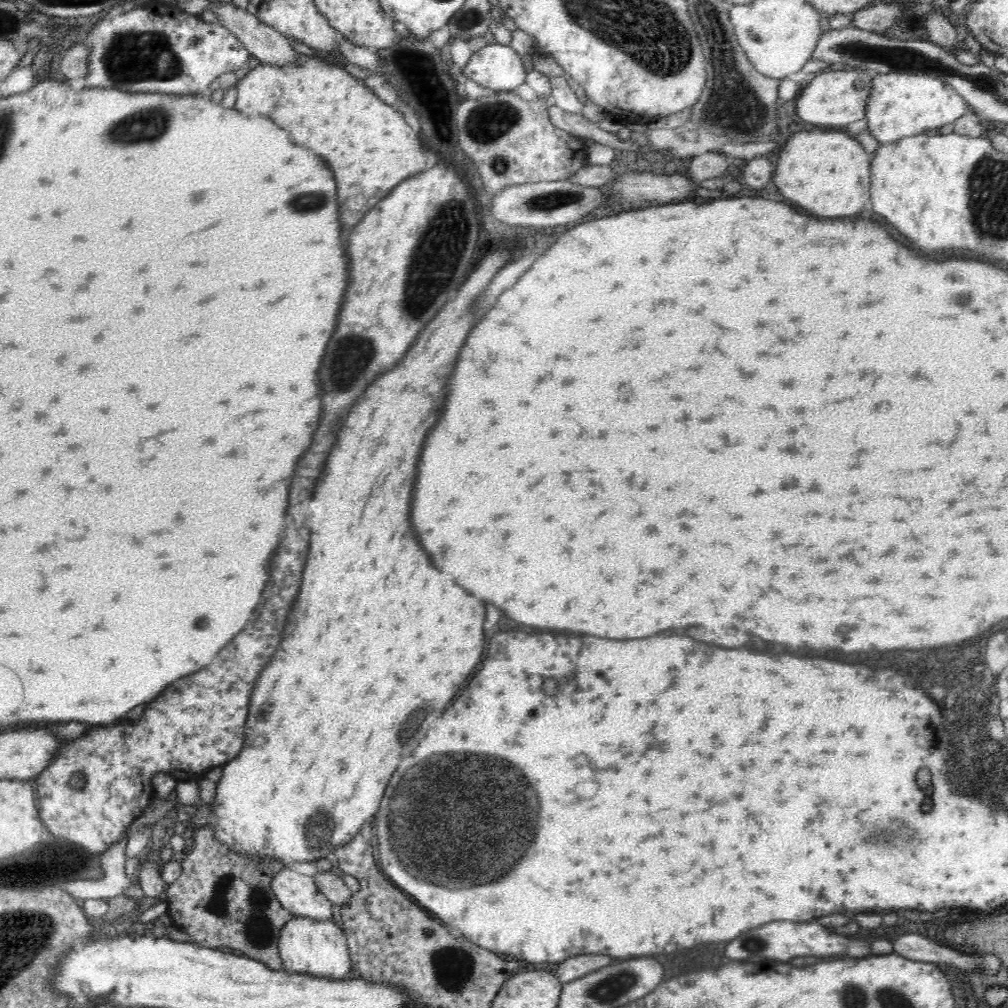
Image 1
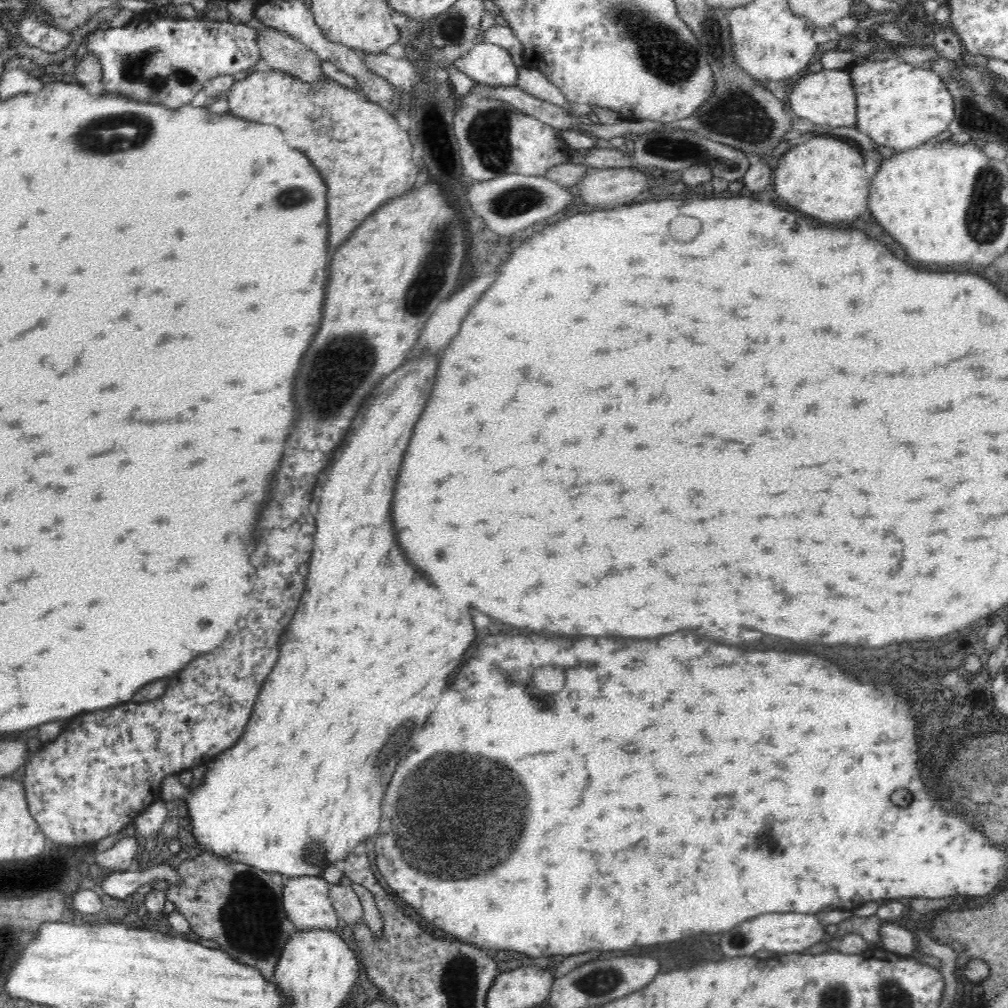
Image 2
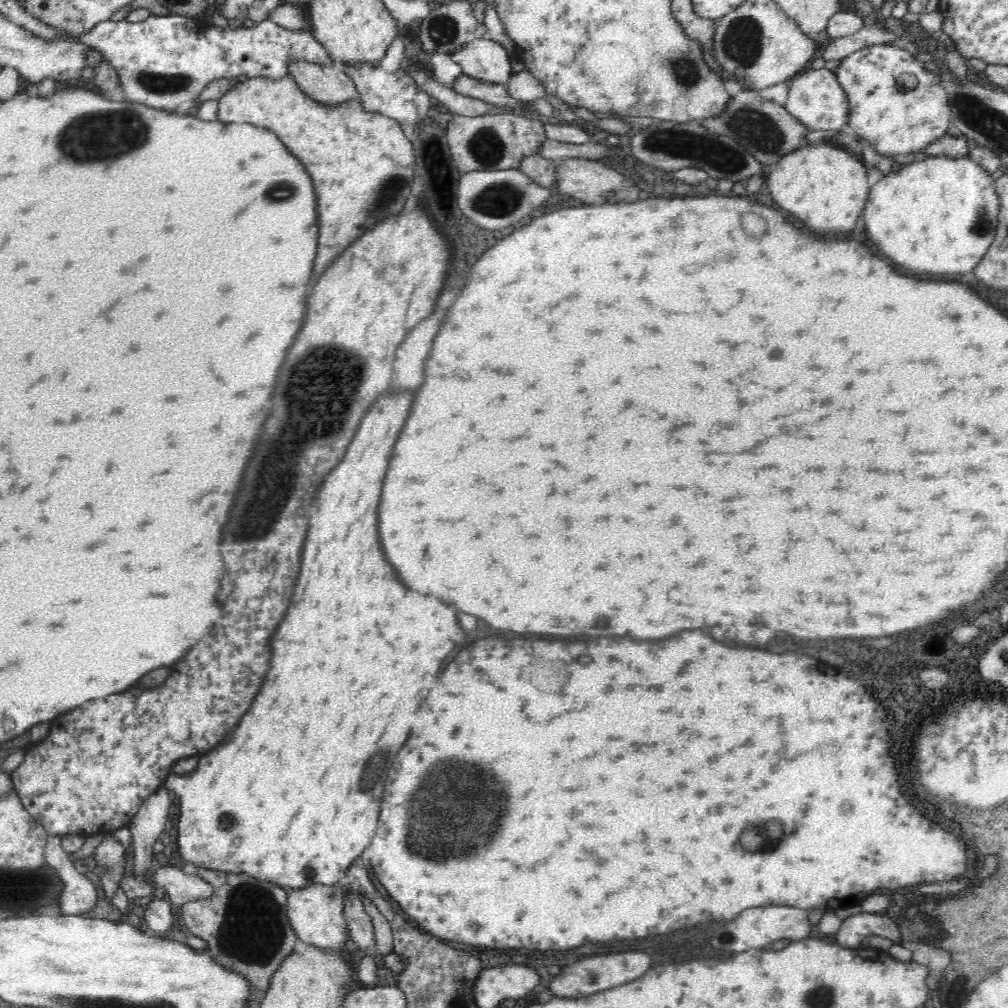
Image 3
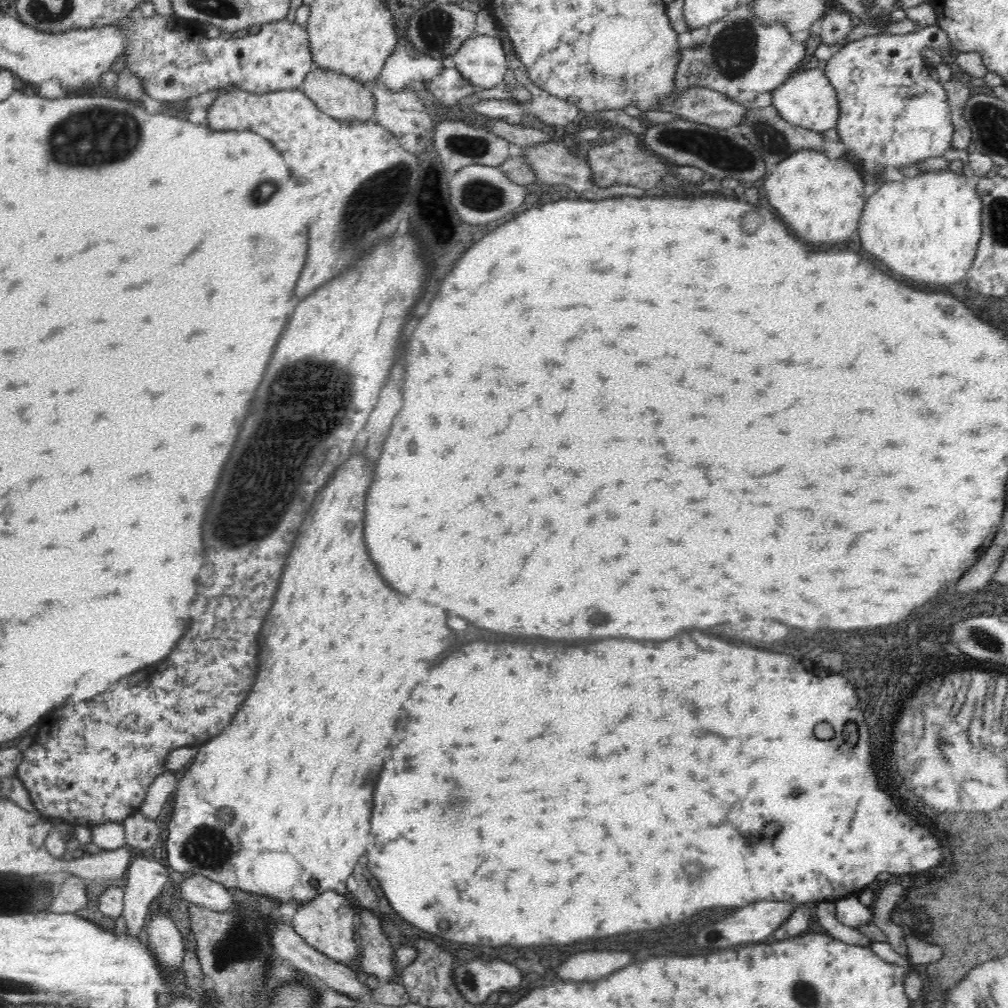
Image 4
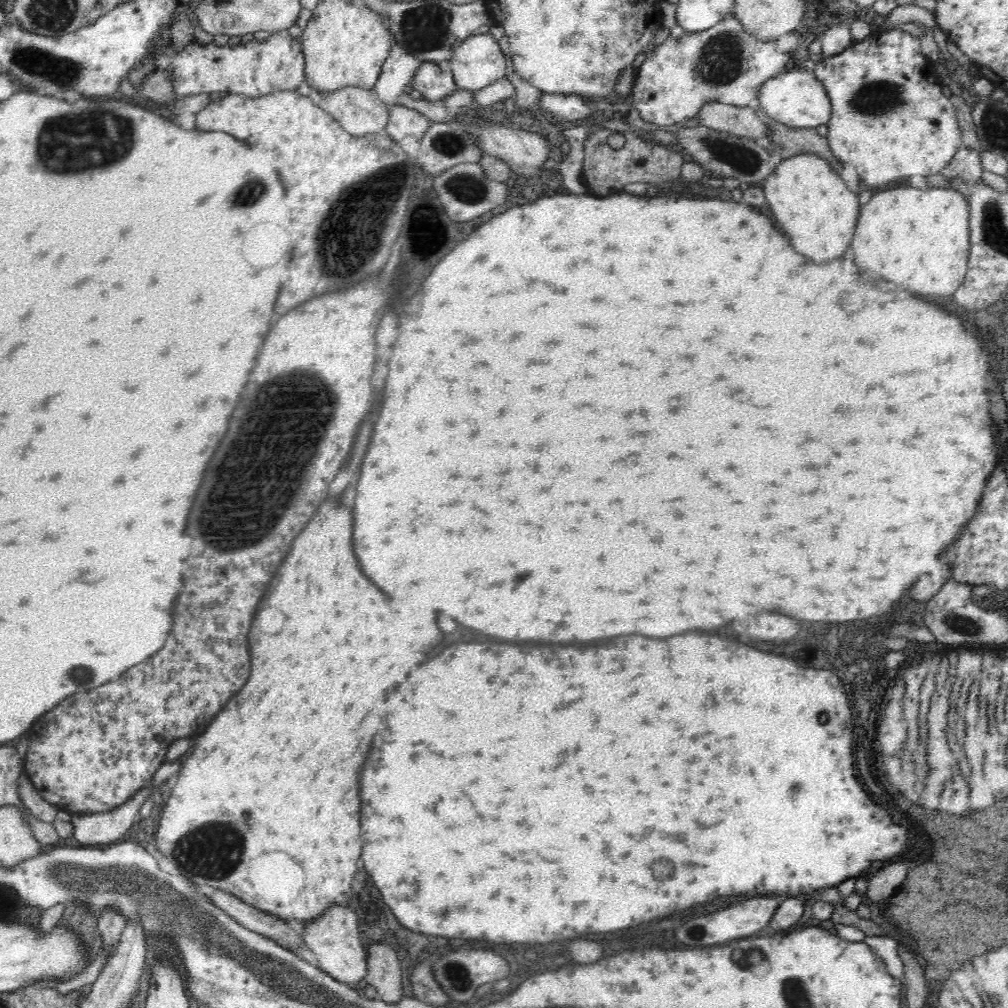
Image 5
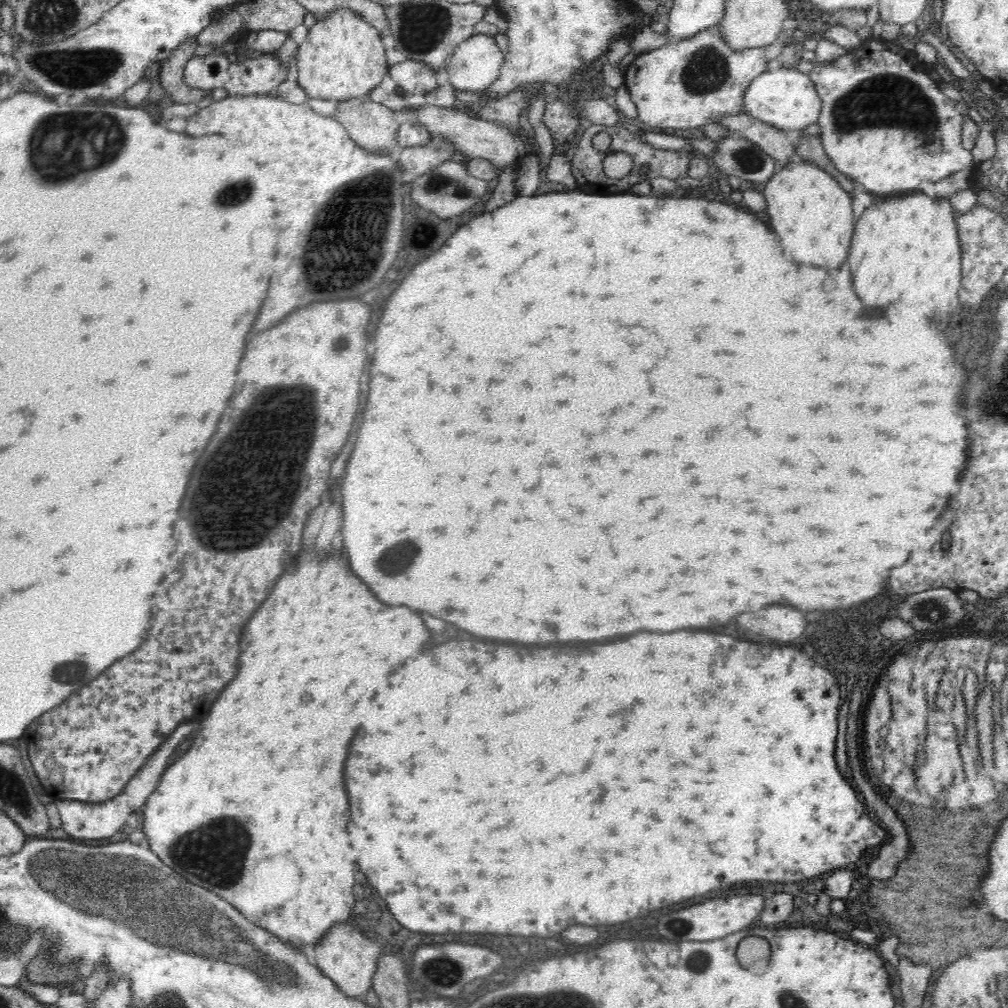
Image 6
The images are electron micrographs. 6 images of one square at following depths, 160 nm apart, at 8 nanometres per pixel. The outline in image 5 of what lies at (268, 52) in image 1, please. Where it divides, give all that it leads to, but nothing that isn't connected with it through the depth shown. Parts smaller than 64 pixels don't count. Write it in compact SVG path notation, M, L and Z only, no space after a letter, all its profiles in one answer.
M346 86L346 88L332 92L320 92L320 95L322 101L319 107L338 121L340 127L352 136L368 136L368 134L385 130L388 125L391 105L382 103L377 98L376 91L373 88L364 89L358 86Z

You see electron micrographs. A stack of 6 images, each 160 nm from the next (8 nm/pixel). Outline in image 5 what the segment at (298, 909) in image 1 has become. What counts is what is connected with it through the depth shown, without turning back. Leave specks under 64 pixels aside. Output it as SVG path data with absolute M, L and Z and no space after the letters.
M332 904L321 916L305 925L302 938L312 950L318 966L332 978L349 986L364 984L367 950L362 945L358 933L358 918L350 907Z

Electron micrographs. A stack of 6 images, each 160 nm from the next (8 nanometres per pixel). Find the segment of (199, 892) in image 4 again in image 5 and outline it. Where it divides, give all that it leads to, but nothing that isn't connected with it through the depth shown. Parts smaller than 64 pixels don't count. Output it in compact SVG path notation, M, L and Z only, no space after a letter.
M215 890L212 895L208 896L208 899L214 905L224 909L224 912L228 913L228 915L232 915L232 918L242 924L243 928L271 938L276 943L280 943L282 947L286 947L296 954L303 954L302 949L300 949L302 936L290 928L288 923L281 918L254 908L237 896L228 894L223 890Z

